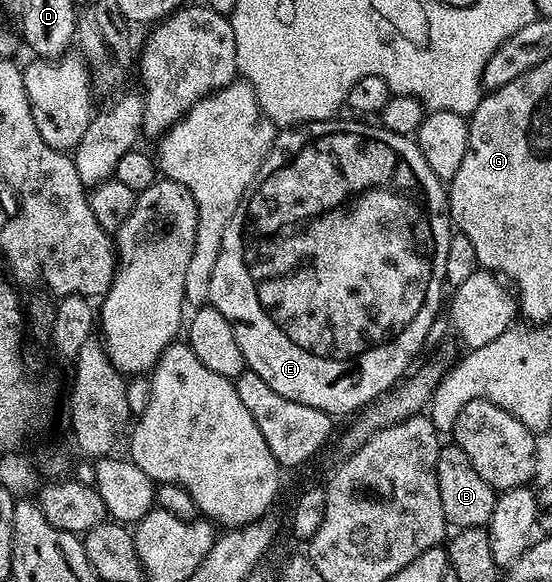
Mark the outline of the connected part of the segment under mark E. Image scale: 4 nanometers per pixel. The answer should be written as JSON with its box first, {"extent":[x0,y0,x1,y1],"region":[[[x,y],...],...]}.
{"extent":[209,117,453,417],"region":[[[332,117],[320,119],[318,123],[304,123],[289,127],[276,134],[275,143],[271,146],[266,161],[263,162],[257,177],[251,183],[251,190],[243,198],[241,205],[237,205],[237,213],[233,213],[233,221],[229,221],[229,229],[225,229],[225,241],[221,241],[221,253],[217,253],[217,266],[213,268],[213,281],[209,281],[210,306],[217,308],[233,325],[233,333],[237,333],[237,345],[241,345],[241,353],[245,353],[245,361],[249,370],[257,373],[257,377],[261,377],[261,381],[265,381],[265,385],[269,385],[269,389],[273,389],[273,393],[281,393],[281,397],[285,397],[289,401],[301,401],[301,405],[313,405],[313,409],[321,409],[326,415],[332,417],[351,414],[354,416],[360,409],[376,402],[380,396],[388,394],[412,370],[411,362],[421,355],[425,337],[429,333],[429,329],[436,326],[438,319],[435,318],[441,315],[441,308],[445,303],[445,256],[453,234],[451,213],[448,211],[448,192],[445,190],[444,180],[435,176],[433,169],[429,169],[429,161],[425,161],[418,142],[406,135],[387,131],[382,125],[370,127],[367,124],[370,122],[355,122],[359,123],[346,123],[343,117]]]}

